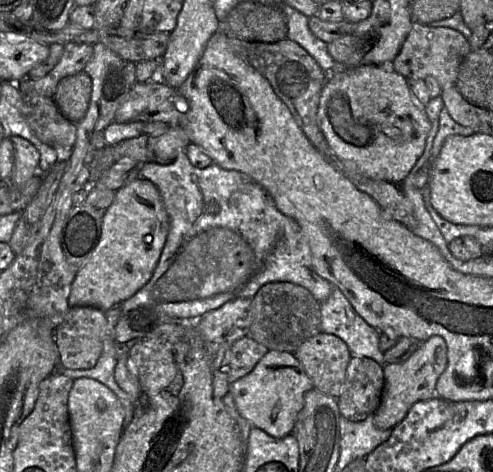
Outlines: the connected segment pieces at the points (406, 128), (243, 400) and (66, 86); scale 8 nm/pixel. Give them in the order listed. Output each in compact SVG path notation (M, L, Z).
M364 65L329 73L321 90L317 119L332 151L340 159L352 162L361 174L370 178L395 184L404 181L423 154L431 129L425 106L411 92L408 80L391 66Z
M271 350L250 373L230 384L229 392L239 414L249 421L252 427L275 439L282 439L292 433L304 406L305 394L312 388L314 386L310 378L294 354Z
M83 70L62 78L55 88L53 99L60 113L78 124L87 112L91 93L91 78Z

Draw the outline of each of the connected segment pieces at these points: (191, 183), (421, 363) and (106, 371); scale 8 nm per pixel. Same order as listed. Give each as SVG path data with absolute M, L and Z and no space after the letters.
M184 151L167 164L143 163L139 177L149 180L159 190L170 228L151 279L119 305L122 313L148 307L181 323L193 323L228 301L236 298L252 299L262 286L271 282L300 285L319 303L330 296L333 285L314 270L309 246L299 224L282 214L270 194L248 176L224 169L215 163L204 169L197 168Z
M435 335L422 342L420 347L404 362L385 364L384 391L379 407L373 414L374 425L378 429L393 429L407 415L411 407L436 396L436 384L447 367L447 344L443 337Z
M113 328L112 335L105 339L103 351L93 368L73 370L64 368L59 364L55 372L61 372L73 380L78 378L91 378L108 387L115 394L125 412L125 420L123 423L124 430L133 419L133 405L131 404L127 393L121 389L115 379L114 373L117 363L115 342Z

